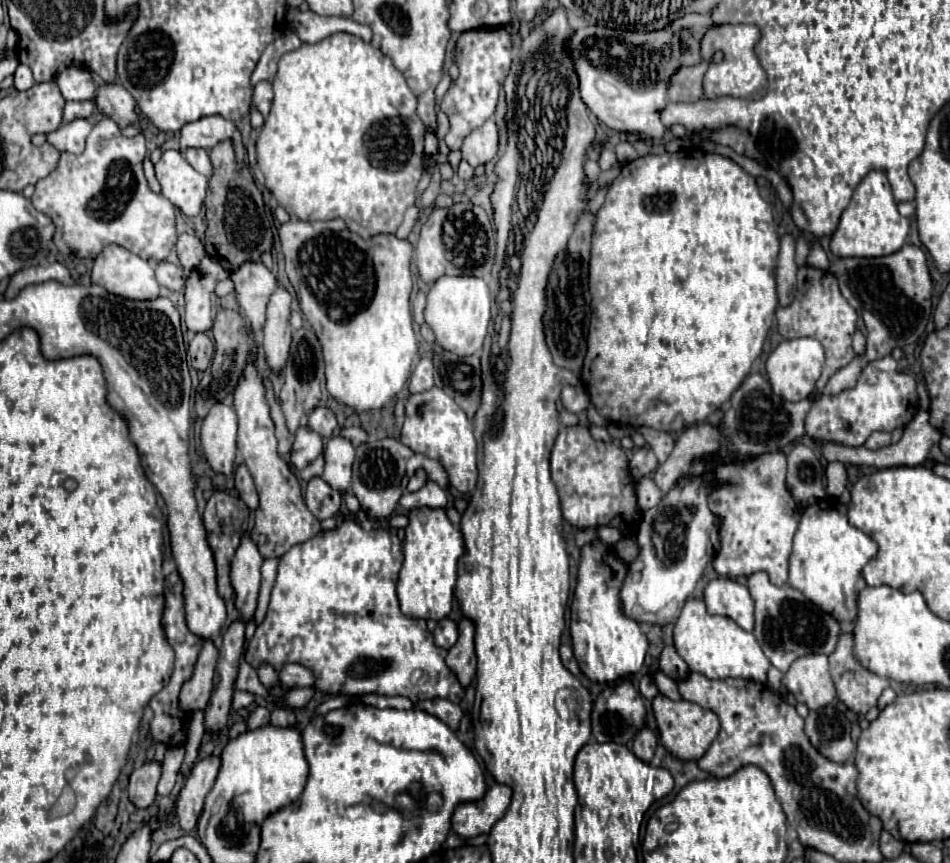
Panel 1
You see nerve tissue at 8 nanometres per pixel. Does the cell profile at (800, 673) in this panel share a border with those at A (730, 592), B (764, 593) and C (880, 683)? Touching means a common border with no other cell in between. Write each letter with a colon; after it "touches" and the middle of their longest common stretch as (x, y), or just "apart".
A: apart
B: touches (805, 655)
C: touches (831, 678)

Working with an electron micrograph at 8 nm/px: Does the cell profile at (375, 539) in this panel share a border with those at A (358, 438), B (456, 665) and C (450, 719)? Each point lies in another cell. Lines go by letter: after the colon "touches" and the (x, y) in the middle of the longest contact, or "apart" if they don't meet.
A: apart
B: touches (452, 672)
C: touches (438, 697)

